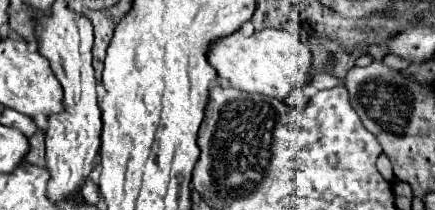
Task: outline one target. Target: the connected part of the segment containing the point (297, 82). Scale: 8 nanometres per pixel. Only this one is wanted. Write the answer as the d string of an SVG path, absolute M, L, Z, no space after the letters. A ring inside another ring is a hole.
M267 28L255 32L253 36L235 32L215 42L207 58L219 76L227 78L233 88L243 92L259 92L277 100L287 100L295 88L305 88L311 84L311 52L287 30Z

